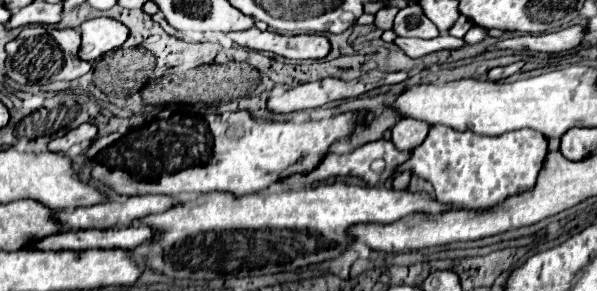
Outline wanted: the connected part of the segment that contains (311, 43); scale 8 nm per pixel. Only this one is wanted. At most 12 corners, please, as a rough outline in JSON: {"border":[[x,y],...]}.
{"border":[[228,32],[238,46],[292,60],[320,60],[330,52],[322,34]]}

